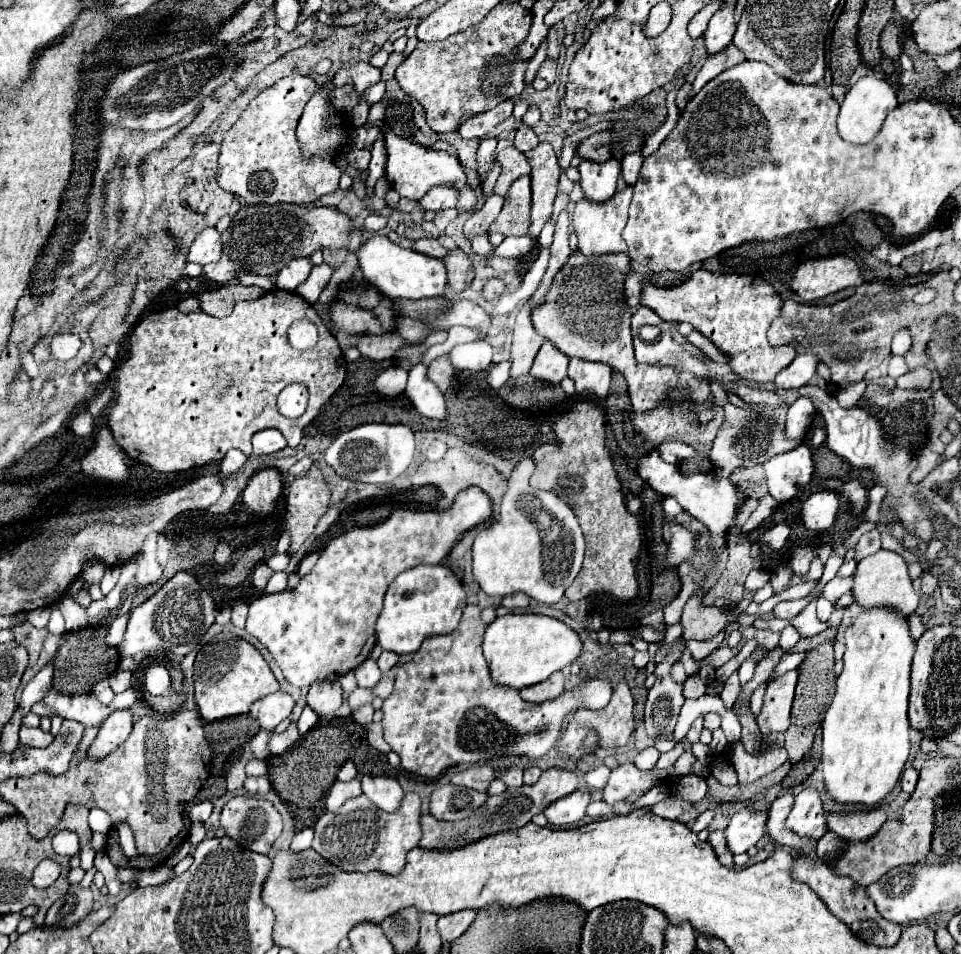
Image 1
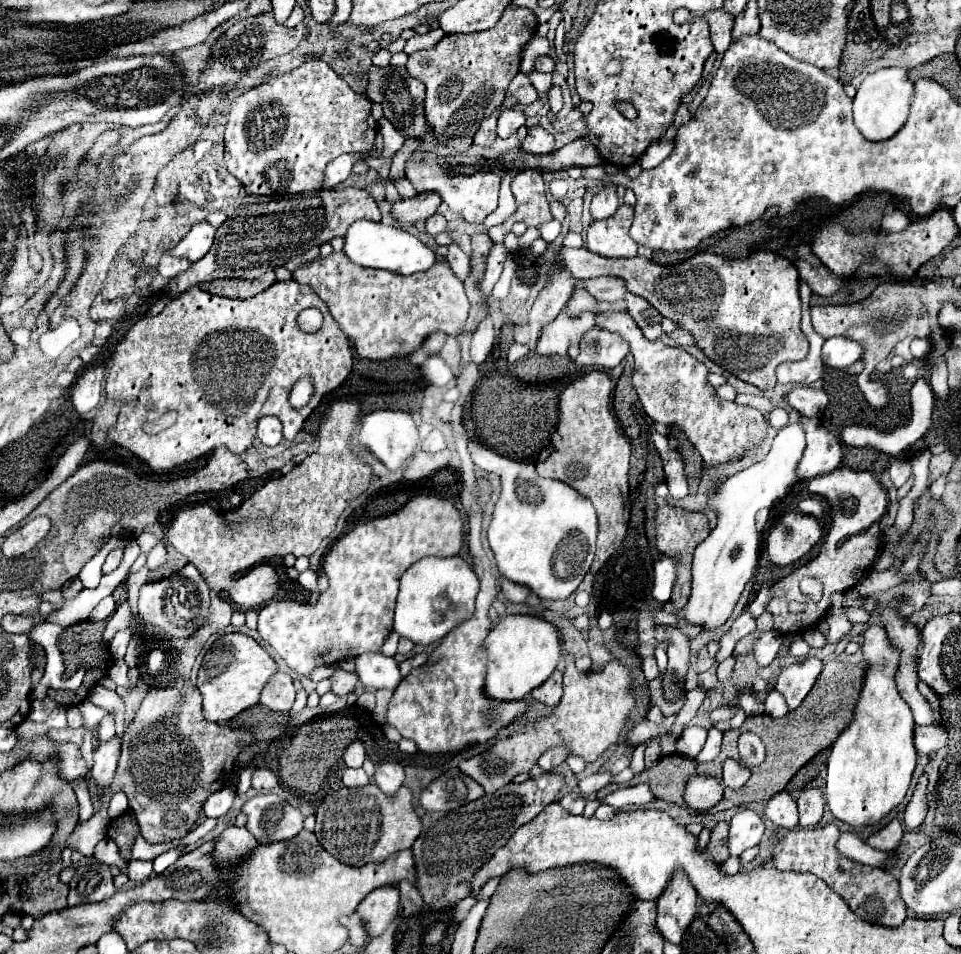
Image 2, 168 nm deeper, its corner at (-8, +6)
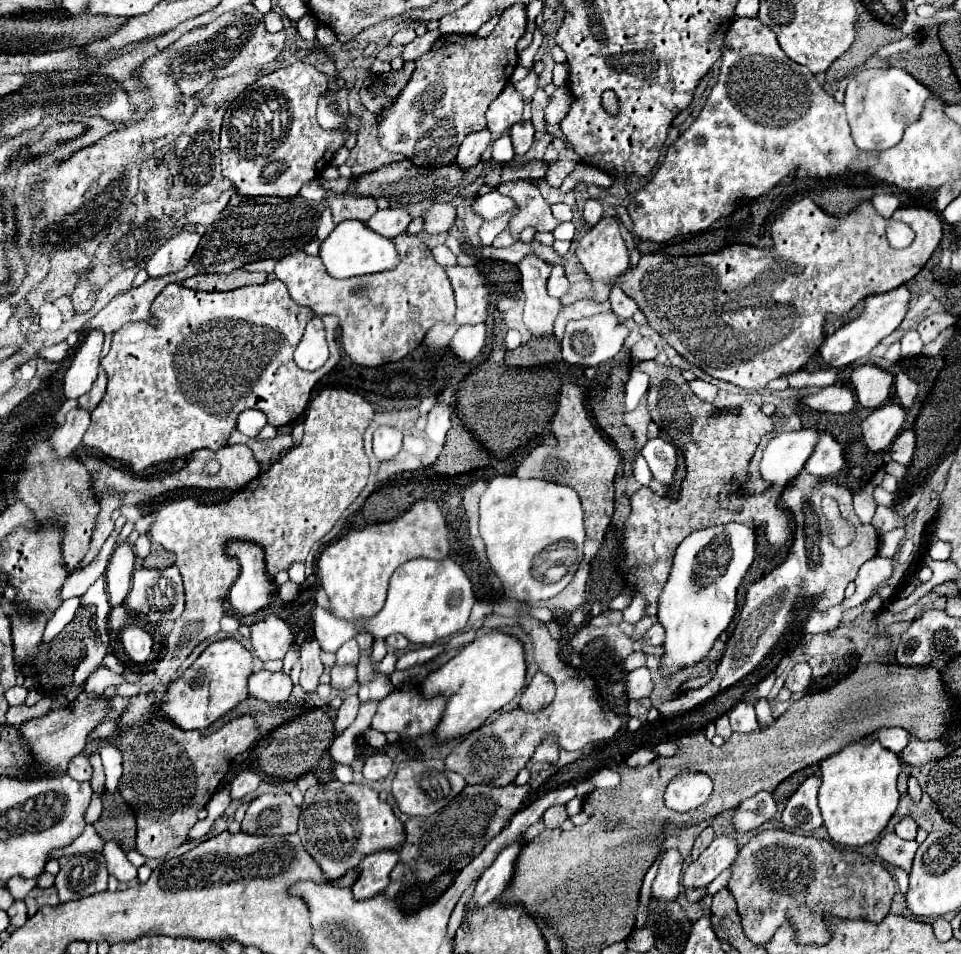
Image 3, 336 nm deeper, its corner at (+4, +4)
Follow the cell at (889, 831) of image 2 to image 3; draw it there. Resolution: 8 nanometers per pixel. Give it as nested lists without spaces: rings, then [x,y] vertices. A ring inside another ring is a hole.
[[[886,834],[876,848],[876,852],[882,860],[886,860],[892,866],[902,868],[904,872],[912,870],[912,860],[914,860],[916,850],[918,850],[918,844],[914,840],[912,842],[902,840],[896,834]]]

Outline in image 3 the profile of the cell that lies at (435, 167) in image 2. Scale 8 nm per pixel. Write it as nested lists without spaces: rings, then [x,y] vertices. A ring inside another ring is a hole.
[[[492,190],[484,196],[480,196],[476,200],[474,208],[484,220],[494,220],[494,218],[510,212],[514,208],[514,200],[508,198],[508,196],[502,196],[498,190]]]

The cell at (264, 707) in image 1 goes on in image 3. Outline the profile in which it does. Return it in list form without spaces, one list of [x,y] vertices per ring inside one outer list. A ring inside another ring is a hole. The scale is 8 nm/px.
[[[260,670],[250,676],[248,690],[250,690],[250,696],[254,698],[266,700],[270,704],[280,704],[288,700],[292,692],[292,680],[282,670],[280,672]]]

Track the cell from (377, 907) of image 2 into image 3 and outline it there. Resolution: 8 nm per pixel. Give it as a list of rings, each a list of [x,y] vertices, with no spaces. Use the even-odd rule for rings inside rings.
[[[380,850],[374,854],[368,854],[360,864],[358,864],[358,878],[352,886],[354,898],[356,900],[366,900],[382,892],[390,878],[390,870],[398,862],[398,852],[396,850]]]

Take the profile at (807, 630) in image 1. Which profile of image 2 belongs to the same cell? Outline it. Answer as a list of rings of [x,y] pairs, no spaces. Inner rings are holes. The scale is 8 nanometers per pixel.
[[[844,606],[844,614],[848,616],[850,622],[860,622],[860,624],[868,622],[868,618],[872,615],[872,613],[868,613],[862,608],[850,608],[850,606]]]

